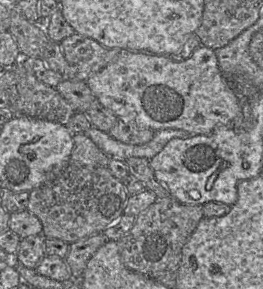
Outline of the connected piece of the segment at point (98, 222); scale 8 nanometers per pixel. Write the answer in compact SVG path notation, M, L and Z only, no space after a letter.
M86 134L73 135L73 150L65 168L53 180L29 191L27 211L40 220L45 238L72 244L102 233L121 218L130 195L111 173L109 160Z

